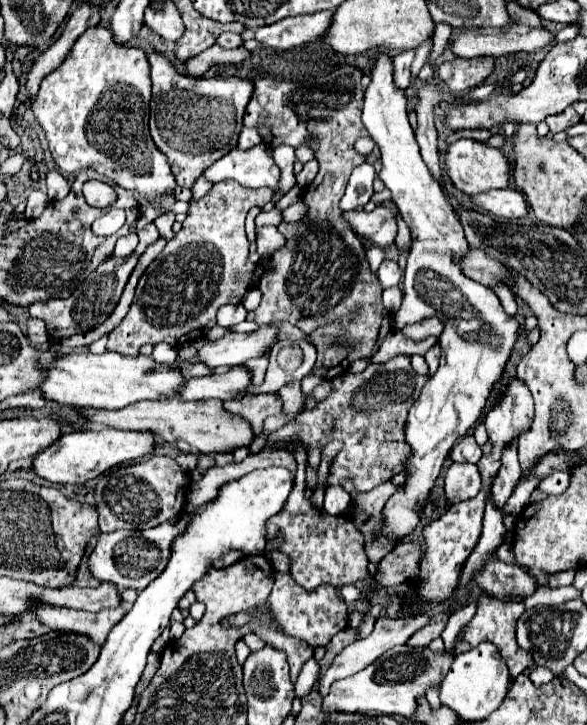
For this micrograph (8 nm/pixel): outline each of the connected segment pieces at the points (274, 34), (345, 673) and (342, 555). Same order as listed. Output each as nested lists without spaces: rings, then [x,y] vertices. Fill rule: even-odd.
[[[321,11],[313,15],[297,15],[297,19],[281,19],[269,27],[255,29],[253,39],[265,47],[273,49],[293,49],[309,41],[317,41],[321,31],[329,25],[331,11]]]
[[[419,615],[419,617],[407,617],[407,619],[385,619],[385,617],[379,617],[377,623],[375,623],[375,629],[369,637],[365,639],[359,639],[351,645],[347,645],[331,663],[331,667],[321,675],[321,681],[319,681],[319,695],[325,697],[329,693],[329,685],[337,679],[343,679],[343,677],[349,677],[349,675],[355,675],[357,671],[363,671],[367,665],[371,665],[375,659],[379,659],[385,651],[389,651],[391,647],[397,647],[397,645],[405,645],[409,635],[413,635],[413,631],[421,629],[425,623],[429,621],[429,615]]]
[[[299,441],[289,445],[289,451],[295,455],[299,467],[295,473],[295,487],[287,499],[285,511],[281,515],[275,515],[273,519],[267,521],[265,531],[267,531],[267,541],[271,541],[277,533],[283,535],[281,545],[277,551],[285,553],[289,557],[289,575],[295,579],[297,585],[303,589],[313,589],[319,587],[321,583],[329,583],[333,587],[343,587],[349,583],[361,583],[367,579],[367,555],[365,555],[365,539],[363,533],[343,515],[337,517],[327,517],[323,509],[317,509],[305,499],[305,465],[307,465],[307,453],[297,451],[301,447]]]

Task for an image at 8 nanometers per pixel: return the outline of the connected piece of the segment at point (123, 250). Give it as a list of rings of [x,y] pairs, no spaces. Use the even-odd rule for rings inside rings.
[[[127,233],[123,237],[119,237],[113,257],[129,257],[133,253],[133,249],[137,247],[137,235],[135,233]]]

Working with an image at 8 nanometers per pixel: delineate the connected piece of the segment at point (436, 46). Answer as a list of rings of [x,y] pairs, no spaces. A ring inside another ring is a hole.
[[[439,23],[435,26],[432,39],[433,47],[427,57],[427,63],[432,64],[440,55],[442,55],[449,46],[452,27],[448,23]],[[448,33],[448,34],[445,34]]]

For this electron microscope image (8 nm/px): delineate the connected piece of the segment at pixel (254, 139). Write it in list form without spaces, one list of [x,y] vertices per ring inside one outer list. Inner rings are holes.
[[[243,129],[241,131],[241,135],[239,135],[239,147],[241,149],[251,149],[253,145],[257,145],[257,143],[261,143],[261,137],[259,137],[259,133],[257,133],[257,129]]]

